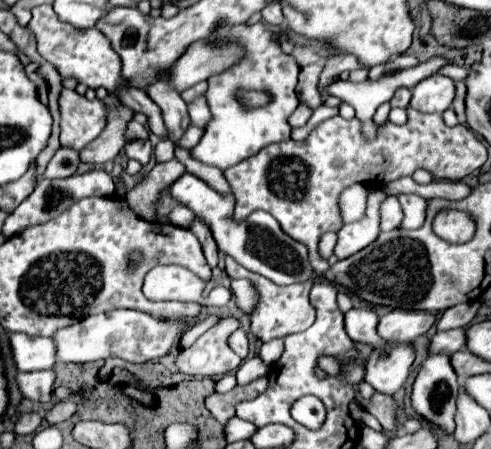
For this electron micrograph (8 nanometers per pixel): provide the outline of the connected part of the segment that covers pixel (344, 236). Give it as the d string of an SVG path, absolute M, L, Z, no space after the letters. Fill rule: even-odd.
M382 190L370 192L364 216L356 222L342 226L342 230L338 232L338 244L334 250L334 254L340 260L360 252L362 248L366 248L368 244L372 244L378 238L378 234L380 234L380 204L386 200L386 196L388 194Z

